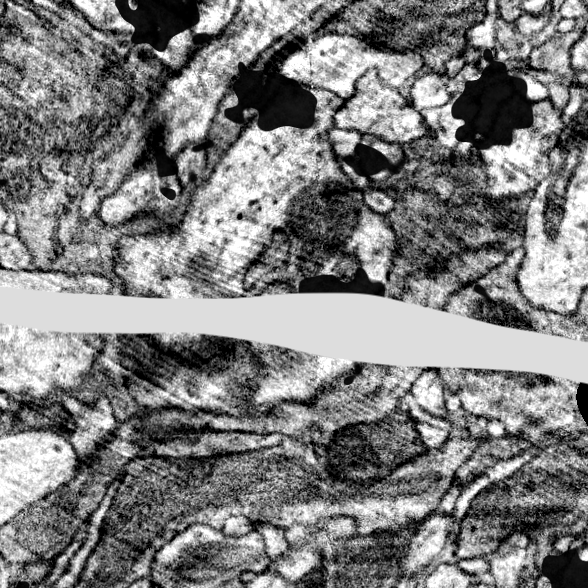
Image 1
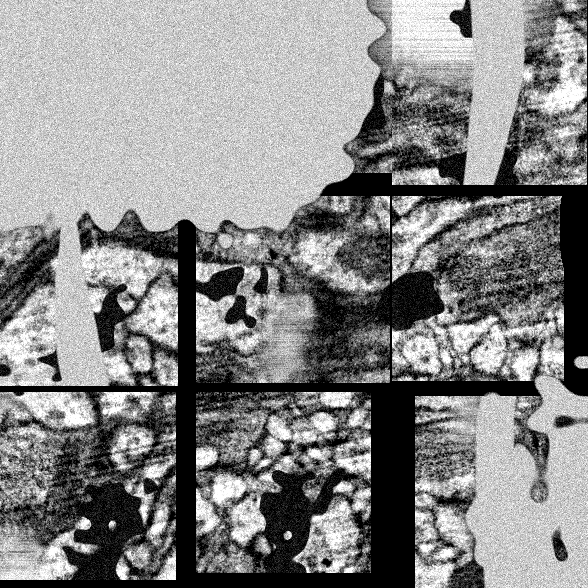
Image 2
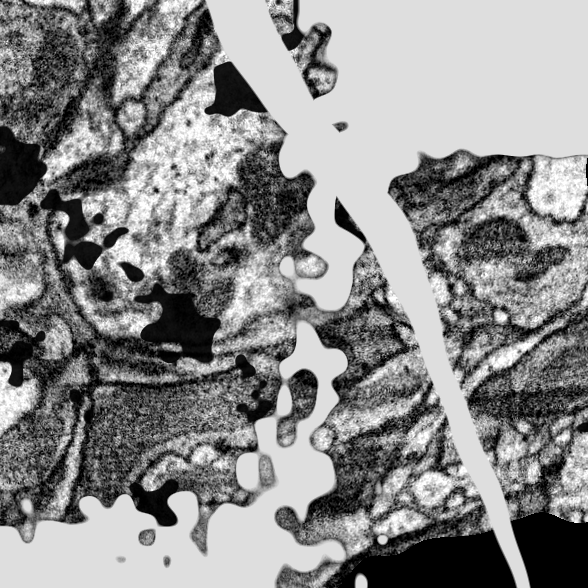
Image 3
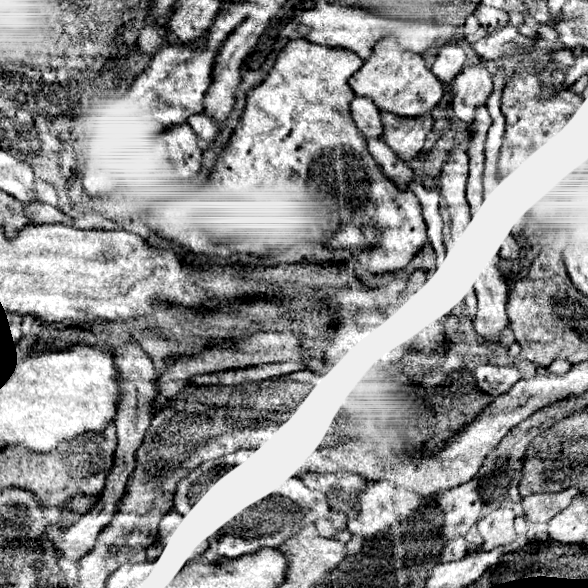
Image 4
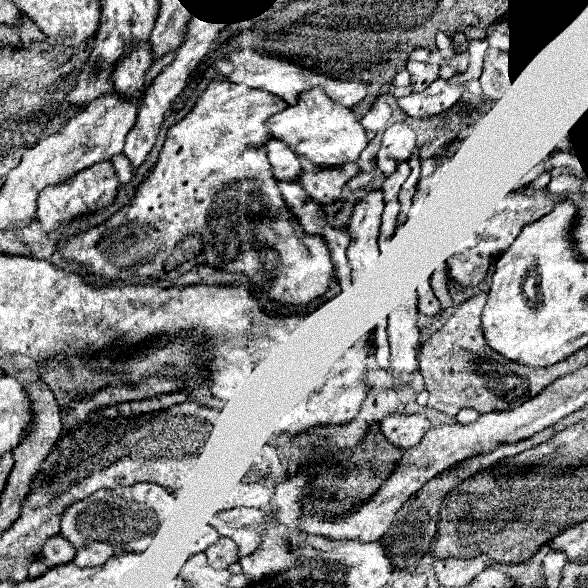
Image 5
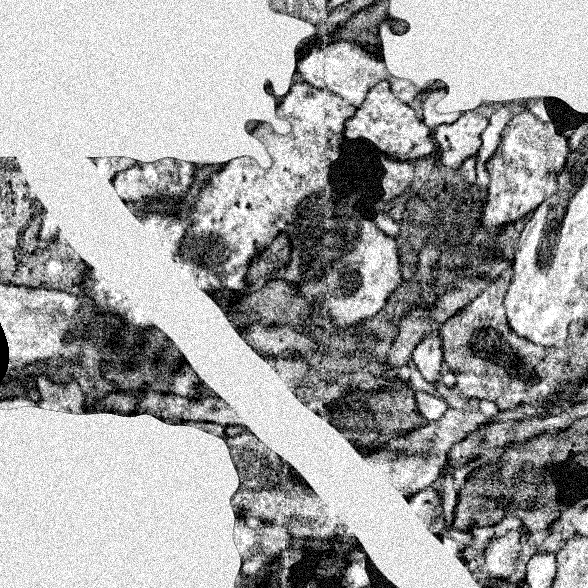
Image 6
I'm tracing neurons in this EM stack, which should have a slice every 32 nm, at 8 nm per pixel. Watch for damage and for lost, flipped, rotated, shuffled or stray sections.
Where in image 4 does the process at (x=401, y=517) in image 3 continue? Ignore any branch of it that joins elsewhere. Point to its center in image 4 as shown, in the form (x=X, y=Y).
(x=454, y=576)

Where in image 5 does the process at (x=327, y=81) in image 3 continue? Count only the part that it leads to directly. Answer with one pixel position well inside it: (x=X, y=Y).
(x=285, y=163)

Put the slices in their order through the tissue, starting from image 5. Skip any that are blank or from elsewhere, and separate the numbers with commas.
5, 4, 2, 6, 1, 3

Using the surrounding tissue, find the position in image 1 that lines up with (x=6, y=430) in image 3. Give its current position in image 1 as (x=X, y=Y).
(x=28, y=498)

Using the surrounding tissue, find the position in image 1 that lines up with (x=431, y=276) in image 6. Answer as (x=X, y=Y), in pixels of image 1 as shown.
(x=434, y=253)

